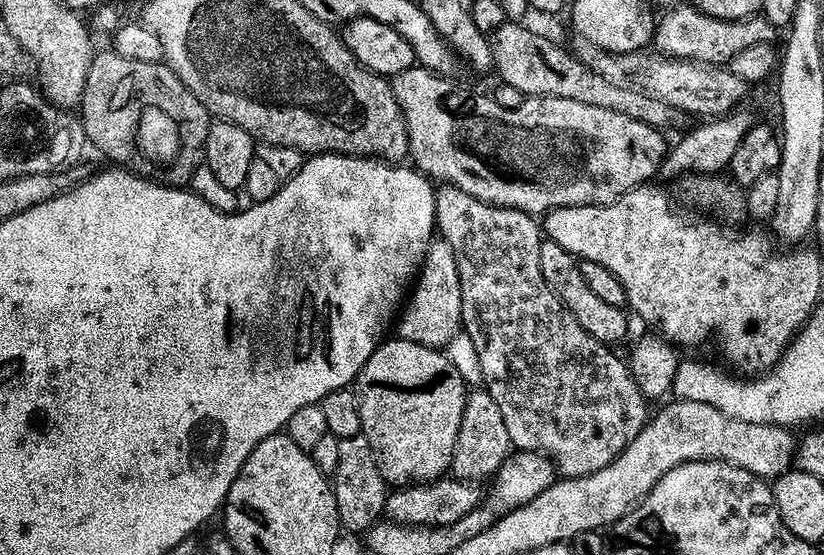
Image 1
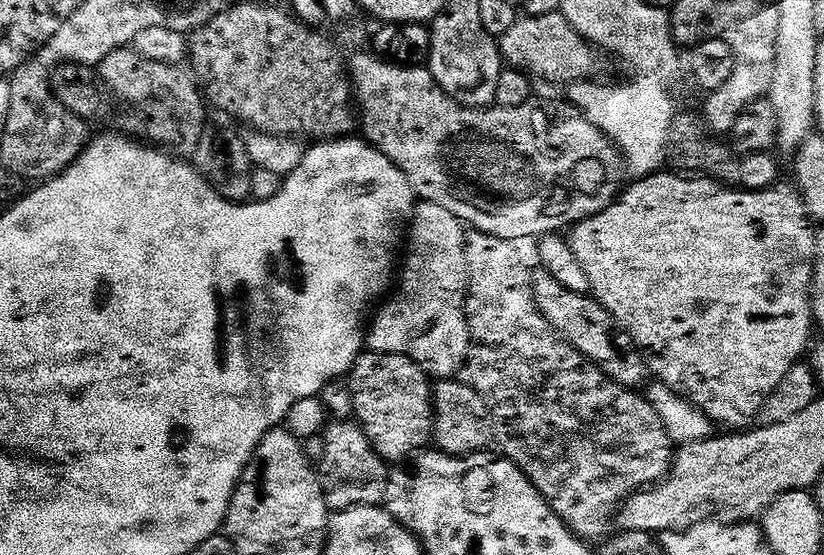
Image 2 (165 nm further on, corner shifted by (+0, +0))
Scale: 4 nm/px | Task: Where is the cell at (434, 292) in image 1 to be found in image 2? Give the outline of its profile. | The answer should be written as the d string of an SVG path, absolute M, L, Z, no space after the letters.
M429 200L417 203L410 221L410 229L412 233L407 233L406 236L406 252L408 248L408 257L403 257L402 268L404 264L404 273L399 273L398 284L400 280L400 289L396 293L391 293L392 301L381 310L376 316L376 321L371 321L370 327L366 332L366 348L367 351L377 352L378 354L394 354L395 356L405 356L410 358L420 366L423 372L427 372L429 377L432 378L452 378L457 375L456 371L465 367L466 361L470 355L470 349L473 345L472 335L468 329L468 309L466 307L466 301L468 299L468 267L466 266L466 246L468 245L466 239L465 225L454 214L450 214L450 210L446 210L446 206L438 206L434 202Z

